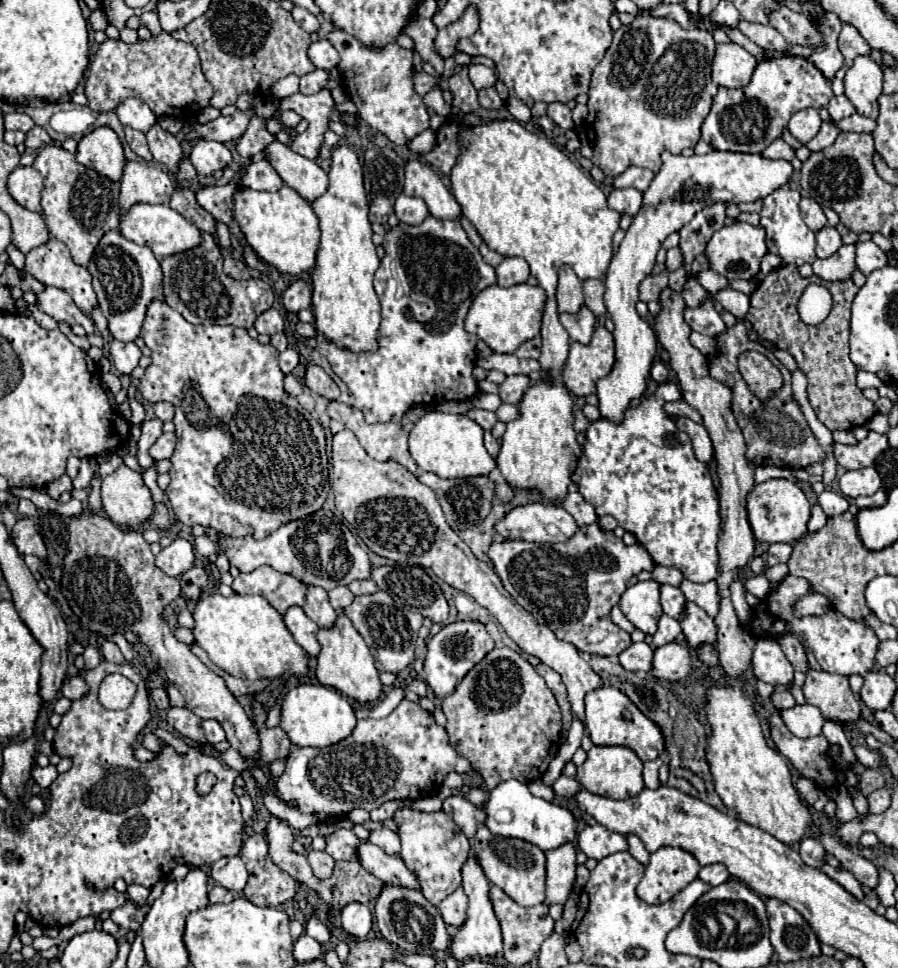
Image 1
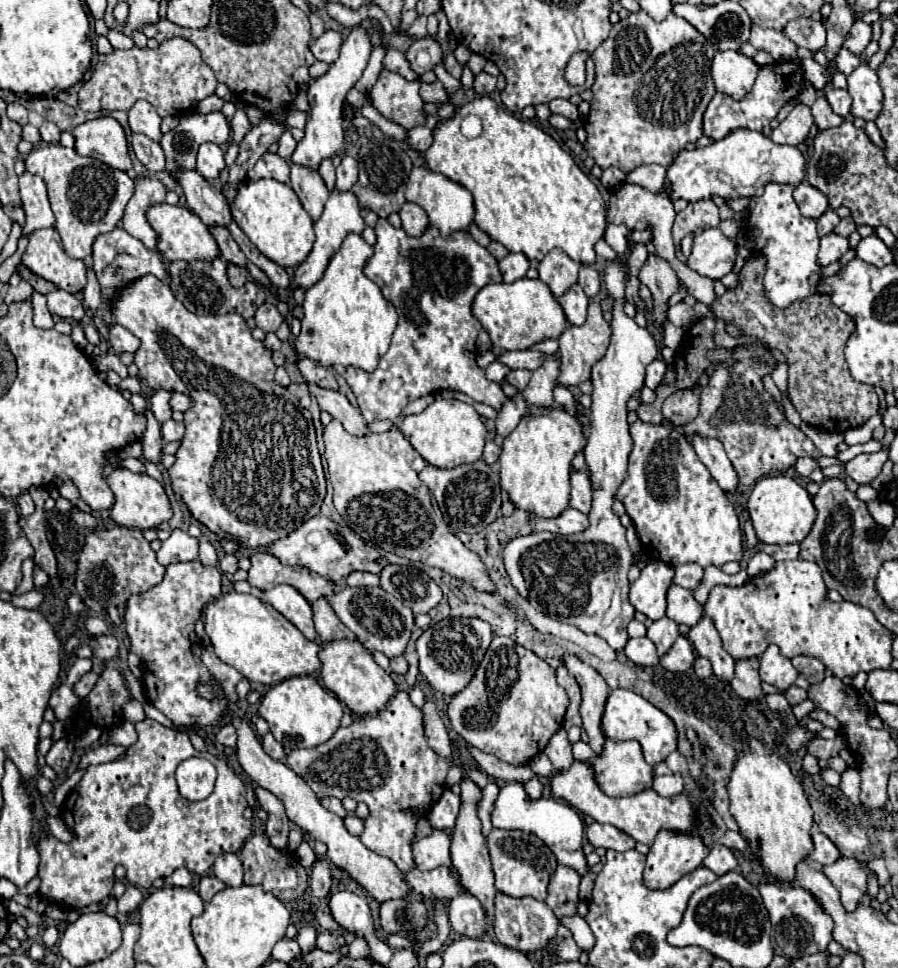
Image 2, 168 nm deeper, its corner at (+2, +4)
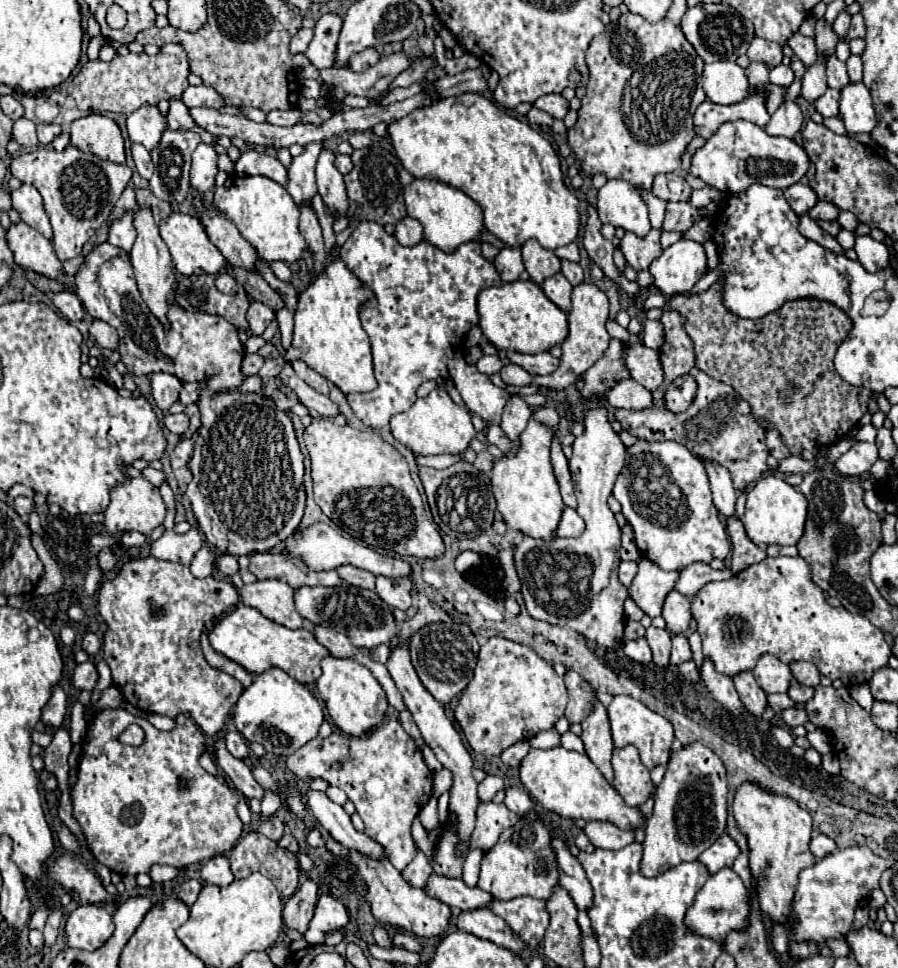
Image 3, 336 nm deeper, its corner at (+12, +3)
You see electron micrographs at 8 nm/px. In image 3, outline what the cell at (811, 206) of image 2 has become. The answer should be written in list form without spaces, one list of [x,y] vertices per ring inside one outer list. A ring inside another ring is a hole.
[[[798,181],[792,187],[784,189],[784,197],[796,215],[808,213],[818,201],[816,193],[810,189],[810,185],[806,185],[806,181]]]

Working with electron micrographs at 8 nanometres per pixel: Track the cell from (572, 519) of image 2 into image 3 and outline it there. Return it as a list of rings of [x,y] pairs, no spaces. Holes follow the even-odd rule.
[[[564,507],[564,513],[562,513],[560,525],[556,529],[556,535],[558,537],[578,537],[582,531],[584,531],[582,517],[576,513],[576,509]]]

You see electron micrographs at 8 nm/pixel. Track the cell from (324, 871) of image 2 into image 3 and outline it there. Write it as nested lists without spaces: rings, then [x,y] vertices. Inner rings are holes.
[[[314,881],[302,883],[296,893],[284,905],[284,925],[300,933],[308,931],[308,925],[314,917],[314,907],[318,901],[318,885]]]

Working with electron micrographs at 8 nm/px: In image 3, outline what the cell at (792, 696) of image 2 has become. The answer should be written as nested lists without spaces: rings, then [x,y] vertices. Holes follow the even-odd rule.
[[[796,685],[796,687],[790,687],[788,689],[788,697],[796,703],[806,703],[810,697],[814,695],[814,689],[812,687],[804,687],[804,685]]]

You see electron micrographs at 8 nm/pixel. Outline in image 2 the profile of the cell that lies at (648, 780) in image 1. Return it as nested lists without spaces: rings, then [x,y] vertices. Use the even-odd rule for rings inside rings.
[[[670,774],[670,776],[654,776],[654,792],[660,796],[676,796],[684,790],[684,782],[680,774]]]

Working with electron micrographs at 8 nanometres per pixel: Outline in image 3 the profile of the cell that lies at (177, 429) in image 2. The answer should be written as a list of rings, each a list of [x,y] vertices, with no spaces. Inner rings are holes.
[[[166,413],[164,415],[164,427],[166,427],[166,431],[170,431],[174,435],[182,435],[188,429],[188,417],[184,413],[178,413],[178,415]]]

